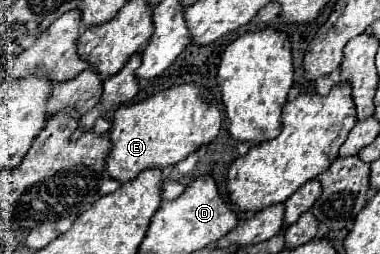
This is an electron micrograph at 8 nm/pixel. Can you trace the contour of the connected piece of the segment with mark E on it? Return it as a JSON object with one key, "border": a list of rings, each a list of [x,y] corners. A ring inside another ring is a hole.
{"border":[[[198,83],[174,85],[140,103],[122,105],[112,115],[112,129],[108,133],[112,151],[106,159],[106,171],[126,183],[148,167],[164,169],[176,165],[198,147],[214,141],[220,123],[218,103],[204,99]]]}

